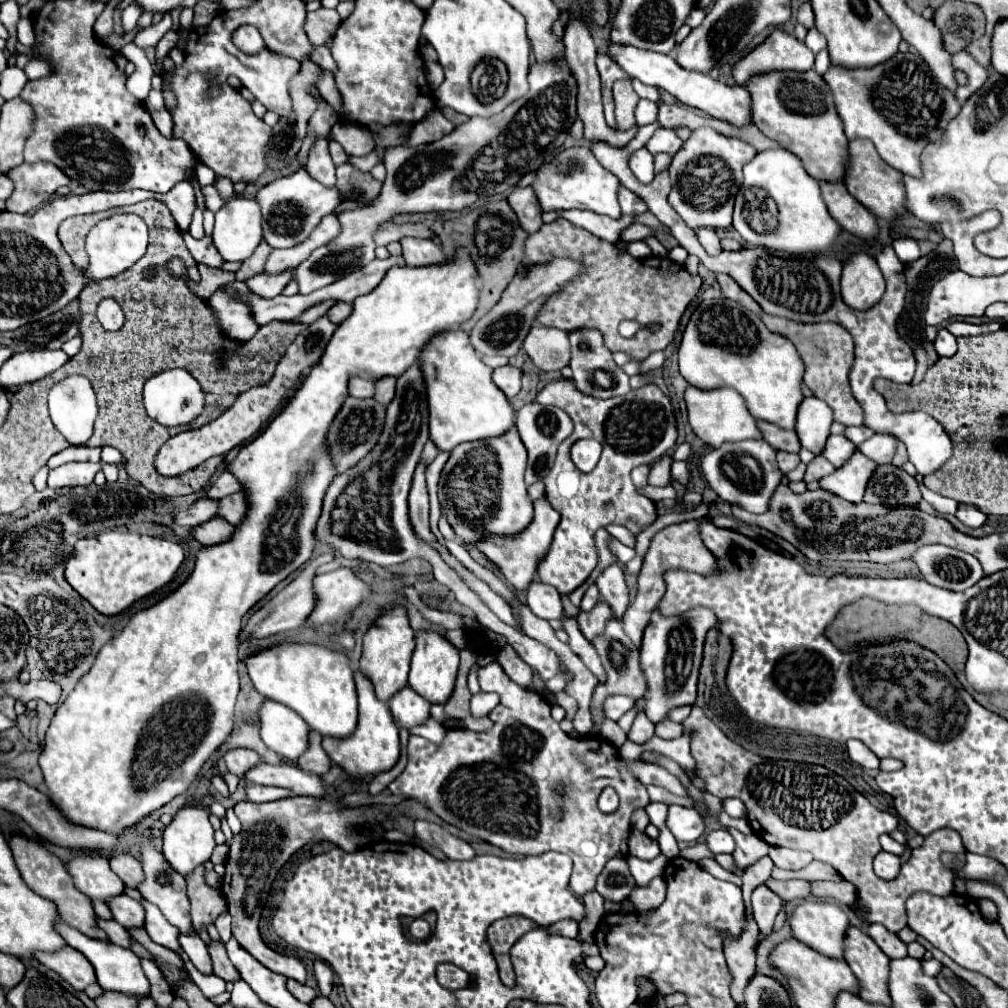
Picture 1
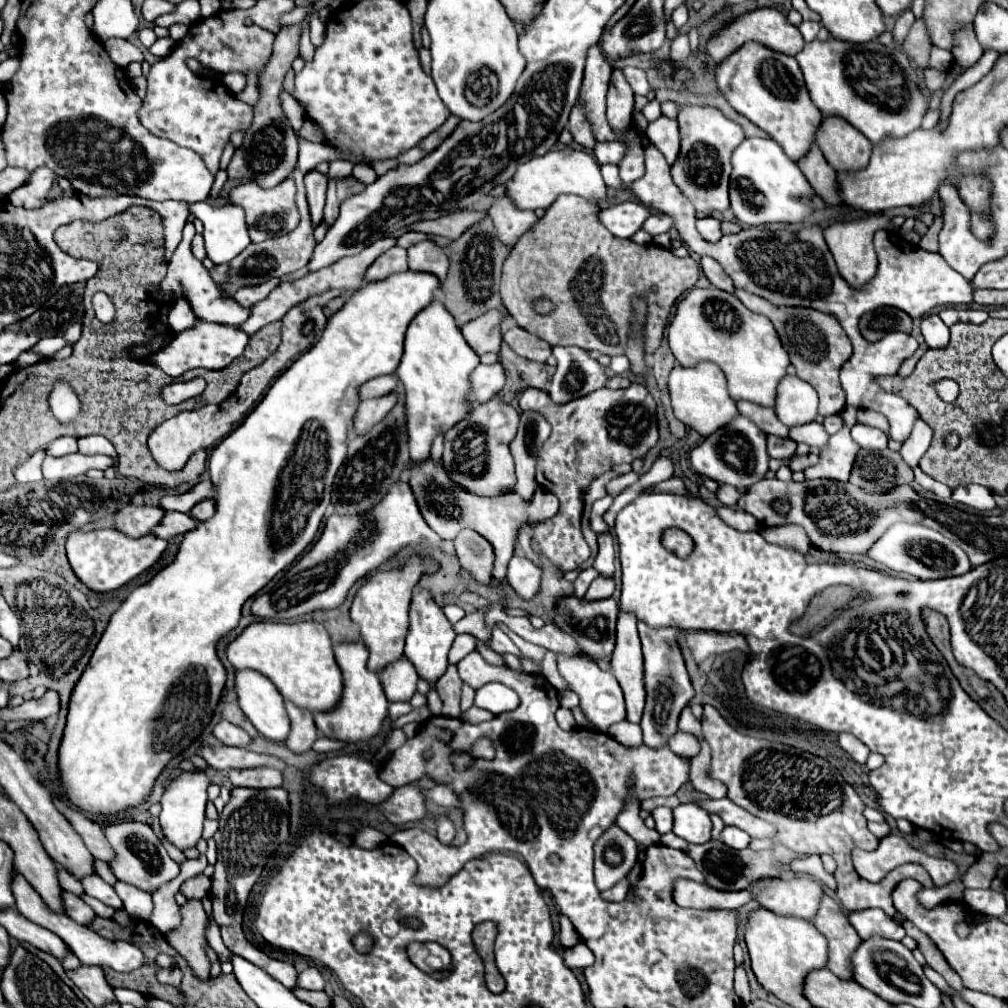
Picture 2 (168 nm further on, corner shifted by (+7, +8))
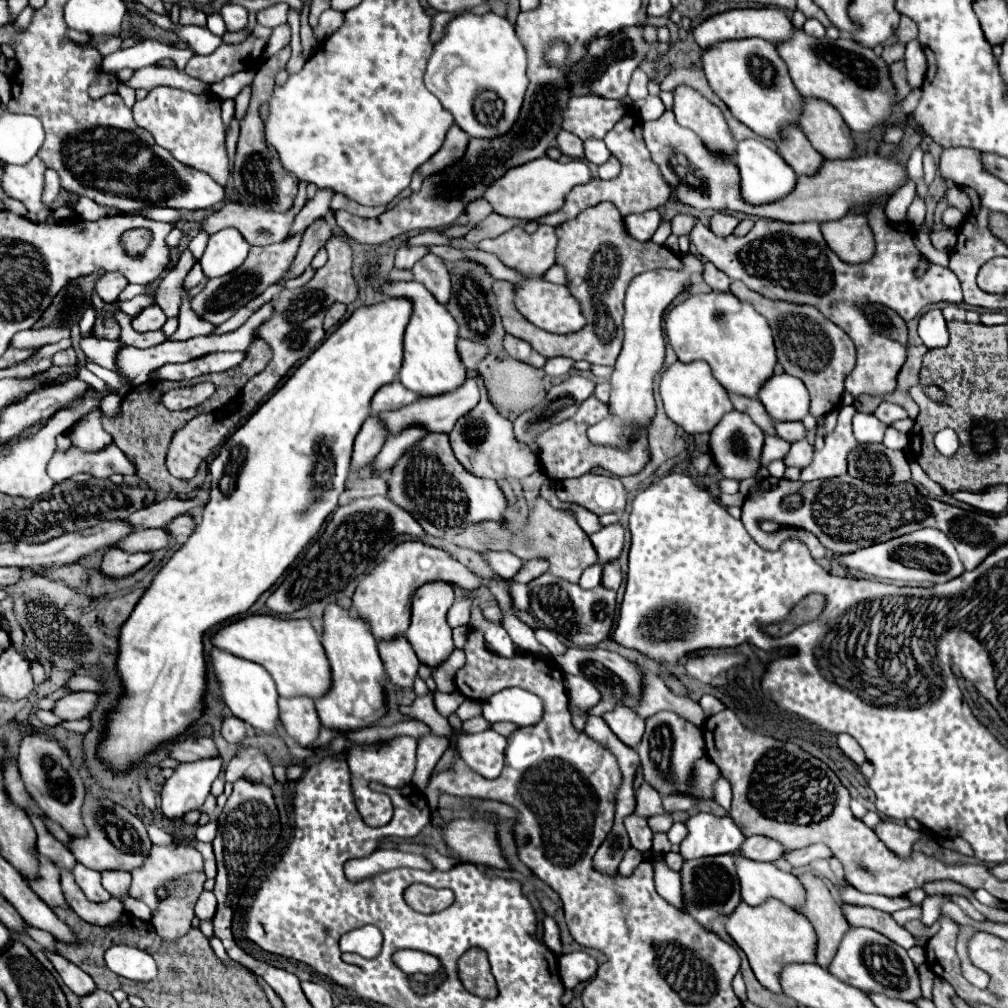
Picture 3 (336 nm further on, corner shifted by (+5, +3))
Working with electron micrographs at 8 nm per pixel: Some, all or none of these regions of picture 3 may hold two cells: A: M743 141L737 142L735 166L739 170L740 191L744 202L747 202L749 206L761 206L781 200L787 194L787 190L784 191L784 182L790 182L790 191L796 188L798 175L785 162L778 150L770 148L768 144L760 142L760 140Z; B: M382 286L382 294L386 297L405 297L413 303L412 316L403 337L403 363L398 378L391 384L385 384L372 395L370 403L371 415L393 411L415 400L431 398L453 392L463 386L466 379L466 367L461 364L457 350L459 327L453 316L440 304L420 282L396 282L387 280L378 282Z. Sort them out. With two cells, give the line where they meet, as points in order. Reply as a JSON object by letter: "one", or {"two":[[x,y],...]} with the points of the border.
{"A":"one","B":{"two":[[397,378],[408,388],[419,398]]}}

